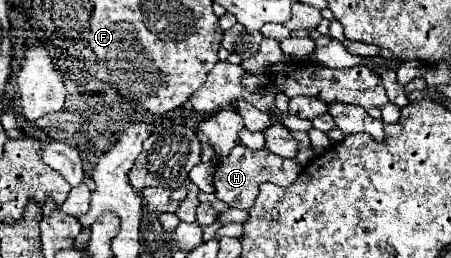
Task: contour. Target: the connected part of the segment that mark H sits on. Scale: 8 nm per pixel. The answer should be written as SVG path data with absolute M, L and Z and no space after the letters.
M236 145L226 159L222 159L216 165L214 173L214 195L228 203L230 207L248 211L254 205L254 199L258 197L258 187L262 183L274 183L280 187L290 187L298 179L302 171L302 165L296 163L296 159L280 159L268 149L250 149L246 145Z

